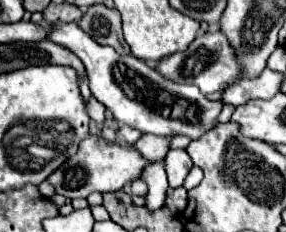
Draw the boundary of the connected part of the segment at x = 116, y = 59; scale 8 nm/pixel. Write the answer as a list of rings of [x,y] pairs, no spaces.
[[[49,23],[45,39],[67,47],[83,61],[87,67],[91,93],[111,111],[111,115],[121,125],[129,125],[141,133],[159,137],[187,135],[189,139],[199,139],[203,133],[217,125],[219,113],[223,109],[219,101],[207,99],[195,85],[179,85],[163,79],[155,69],[133,55],[119,55],[111,47],[101,47],[85,31],[81,31],[77,23]]]

